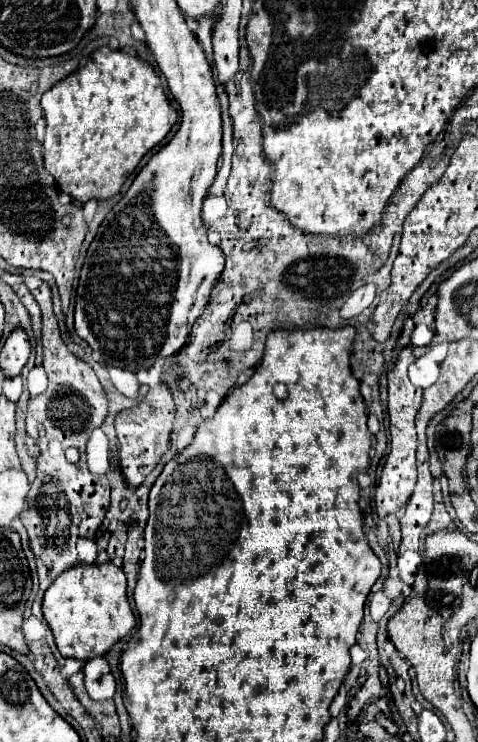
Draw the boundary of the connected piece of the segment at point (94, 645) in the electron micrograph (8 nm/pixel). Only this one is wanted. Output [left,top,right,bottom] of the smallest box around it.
[43,561,135,661]

